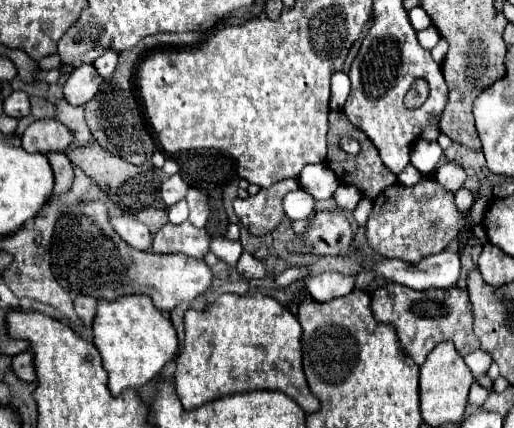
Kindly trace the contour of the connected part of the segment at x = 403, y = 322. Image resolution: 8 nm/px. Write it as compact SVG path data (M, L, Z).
M387 284L373 292L373 312L379 322L393 324L397 336L415 364L423 364L427 354L443 340L451 340L461 356L479 348L479 340L473 334L473 308L467 290L411 290L401 284Z

